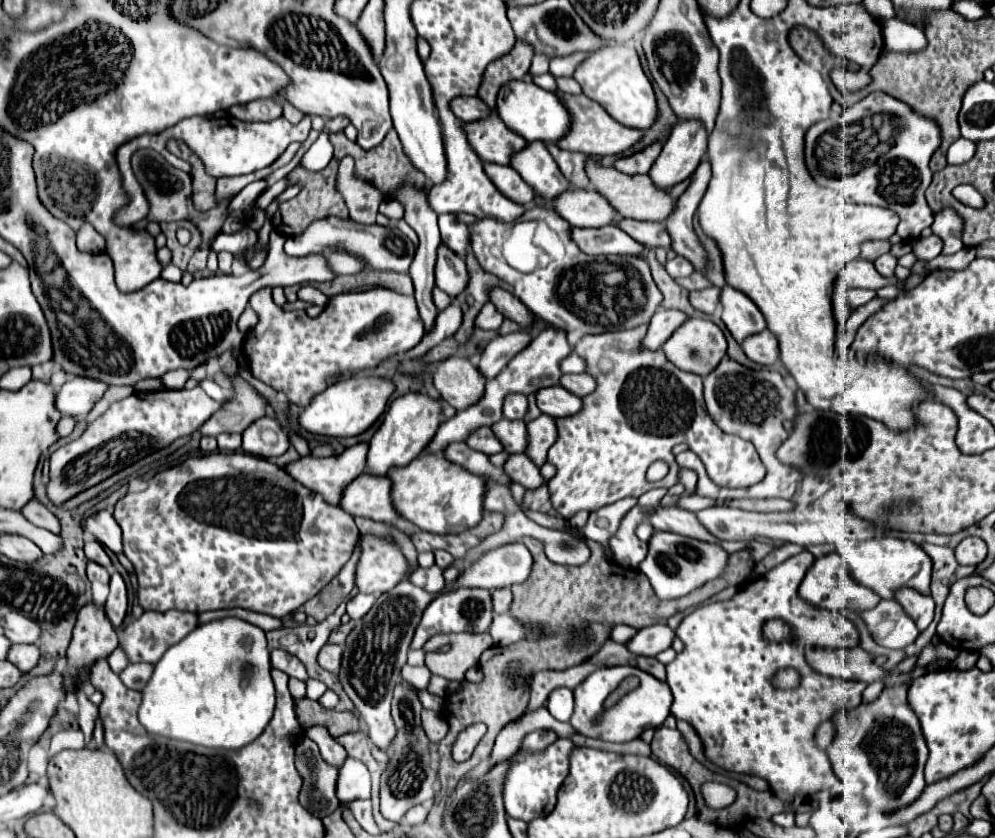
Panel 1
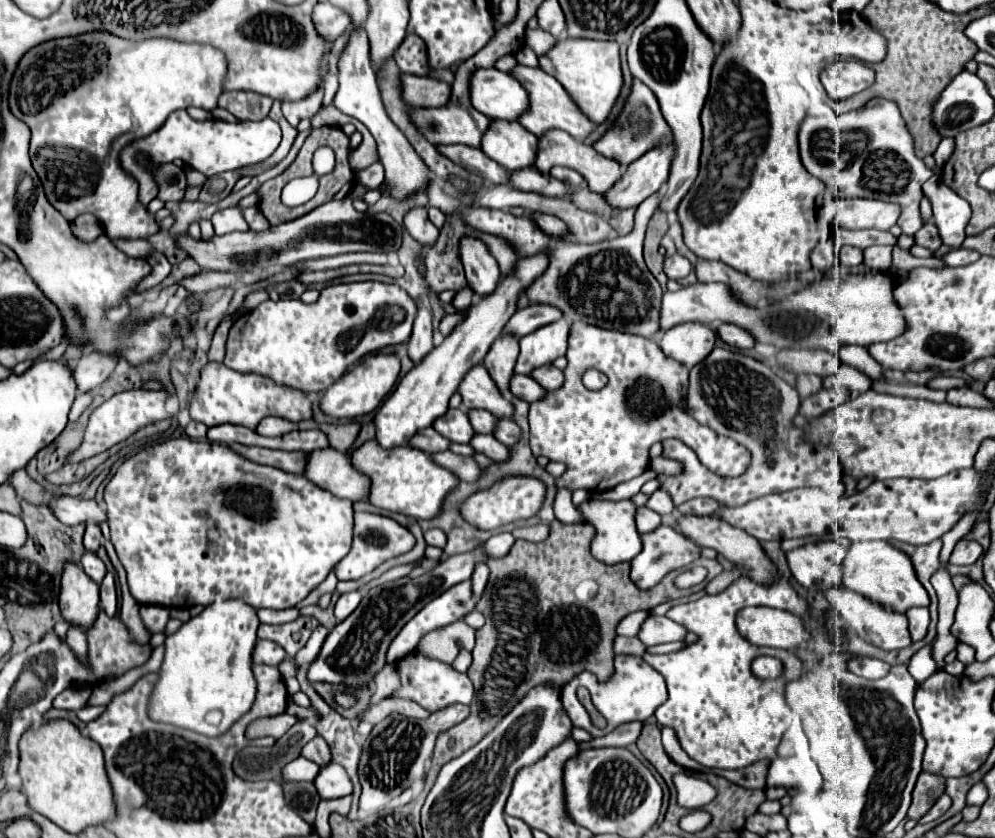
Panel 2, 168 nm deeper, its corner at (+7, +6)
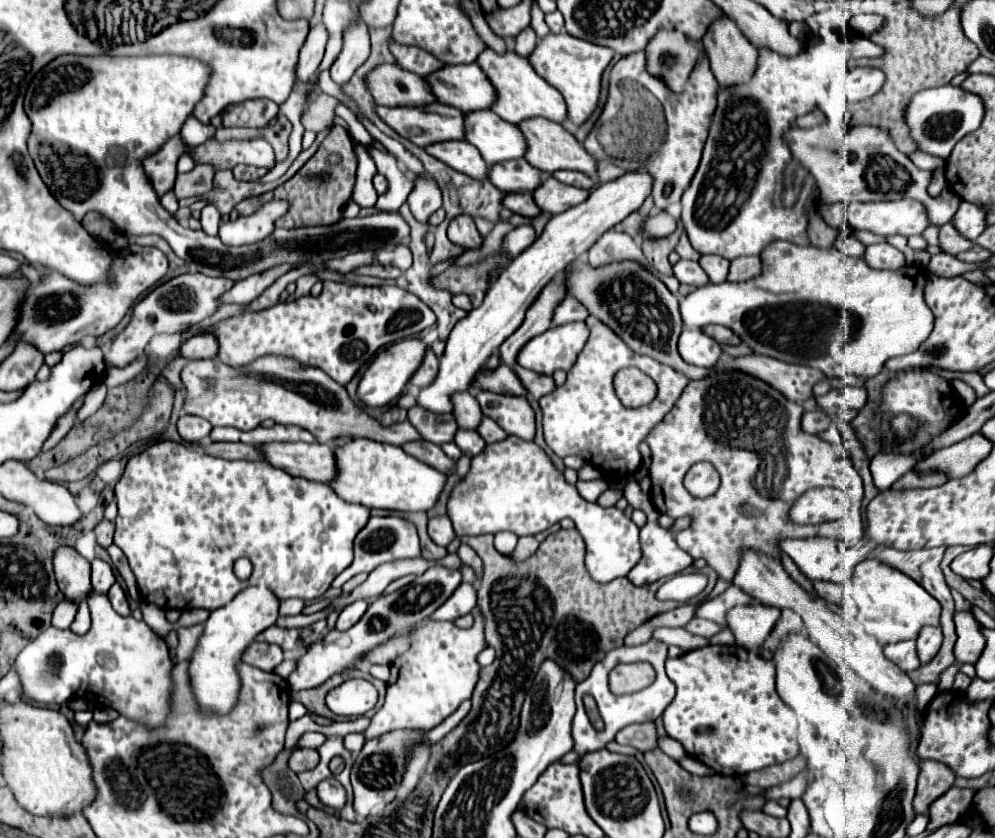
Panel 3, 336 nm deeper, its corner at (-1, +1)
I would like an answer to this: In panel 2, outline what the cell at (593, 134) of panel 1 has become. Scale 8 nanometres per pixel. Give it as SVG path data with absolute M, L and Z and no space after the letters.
M517 64L509 76L513 76L515 80L519 80L519 84L529 92L529 112L525 116L521 116L521 122L529 132L533 132L535 136L541 136L543 132L547 132L549 128L561 128L565 132L569 132L573 138L583 140L589 132L593 132L595 124L575 106L575 102L569 98L569 94L565 92L565 88L549 74L545 74L539 68L525 68L523 64Z

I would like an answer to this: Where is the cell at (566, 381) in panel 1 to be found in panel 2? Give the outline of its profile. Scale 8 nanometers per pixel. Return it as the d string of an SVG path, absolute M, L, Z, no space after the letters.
M541 366L533 374L533 380L537 380L545 390L557 390L563 384L563 372L555 366Z

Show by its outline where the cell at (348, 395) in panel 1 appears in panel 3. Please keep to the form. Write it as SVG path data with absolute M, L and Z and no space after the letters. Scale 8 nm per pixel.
M403 339L403 341L397 341L393 345L389 345L387 349L379 351L379 355L375 357L375 361L367 367L367 371L363 373L359 385L357 385L357 397L361 403L365 403L367 407L383 407L387 403L391 403L393 399L397 399L407 381L411 379L411 375L417 371L417 367L421 365L423 361L423 355L425 355L425 349L427 345L419 339Z

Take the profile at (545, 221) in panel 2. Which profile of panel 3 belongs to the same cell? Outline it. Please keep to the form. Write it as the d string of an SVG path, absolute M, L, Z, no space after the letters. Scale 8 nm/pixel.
M531 193L507 195L505 207L511 209L513 213L517 213L517 215L523 215L523 217L537 217L537 215L541 215L541 209L535 205Z

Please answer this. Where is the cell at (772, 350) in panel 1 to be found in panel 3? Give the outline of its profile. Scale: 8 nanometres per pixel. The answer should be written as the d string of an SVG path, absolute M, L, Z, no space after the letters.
M707 325L705 327L705 333L715 337L715 341L719 341L721 345L741 345L741 339L727 327L721 327L721 325Z

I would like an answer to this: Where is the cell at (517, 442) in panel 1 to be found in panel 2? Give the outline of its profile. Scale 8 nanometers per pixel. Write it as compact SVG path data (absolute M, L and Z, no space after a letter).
M467 410L467 416L473 424L473 430L479 434L491 434L495 428L497 418L493 414L489 414L487 410Z

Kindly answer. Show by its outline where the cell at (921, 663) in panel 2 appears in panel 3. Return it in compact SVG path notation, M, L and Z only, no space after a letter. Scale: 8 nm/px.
M923 683L917 687L917 705L921 711L925 711L925 707L929 705L929 701L939 693L939 687L935 683Z

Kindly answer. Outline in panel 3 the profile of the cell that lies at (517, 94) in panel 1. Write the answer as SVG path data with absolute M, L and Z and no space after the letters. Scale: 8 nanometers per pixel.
M477 63L445 65L427 77L437 93L437 101L463 109L465 113L491 109L497 101L497 89Z

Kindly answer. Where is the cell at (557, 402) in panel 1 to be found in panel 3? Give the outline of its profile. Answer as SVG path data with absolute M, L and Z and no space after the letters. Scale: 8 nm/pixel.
M499 365L495 371L481 371L477 375L477 381L473 381L473 387L479 389L489 389L493 393L503 393L503 395L517 395L517 397L527 397L527 389L523 387L521 379L513 369L505 369Z

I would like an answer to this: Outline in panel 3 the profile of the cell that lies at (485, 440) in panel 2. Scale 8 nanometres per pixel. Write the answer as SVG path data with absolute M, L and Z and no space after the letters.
M459 429L459 431L457 431L455 443L457 443L457 447L463 451L463 455L467 455L467 457L475 457L475 455L483 453L483 449L487 447L485 439L483 439L477 431L469 433L469 431L465 431L465 429Z

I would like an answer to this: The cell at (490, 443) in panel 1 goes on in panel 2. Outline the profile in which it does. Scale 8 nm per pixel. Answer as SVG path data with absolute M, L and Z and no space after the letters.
M449 408L445 412L445 416L441 416L433 422L433 428L437 432L441 432L441 436L445 436L447 440L459 442L459 444L467 444L471 440L471 436L475 434L469 424L467 414L459 408Z

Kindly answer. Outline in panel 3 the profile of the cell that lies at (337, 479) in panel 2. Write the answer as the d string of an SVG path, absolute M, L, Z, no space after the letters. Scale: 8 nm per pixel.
M327 443L261 445L267 463L309 481L331 483L337 477L335 449Z

